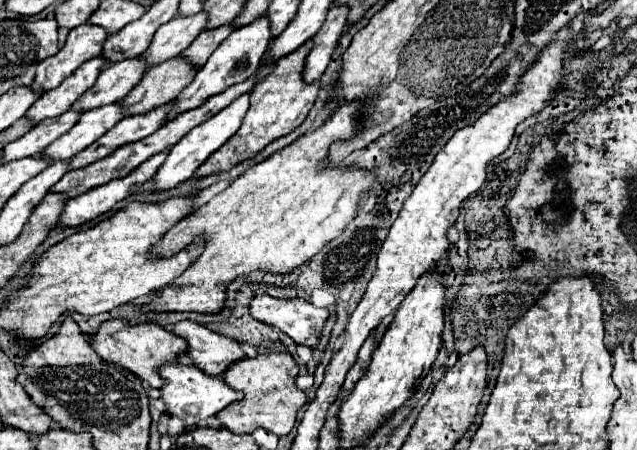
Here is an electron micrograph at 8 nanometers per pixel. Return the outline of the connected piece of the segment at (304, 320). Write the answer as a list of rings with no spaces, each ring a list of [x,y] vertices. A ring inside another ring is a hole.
[[[257,295],[251,301],[251,315],[257,321],[281,329],[297,345],[315,349],[329,311],[317,309],[303,299],[275,299],[269,295]]]

